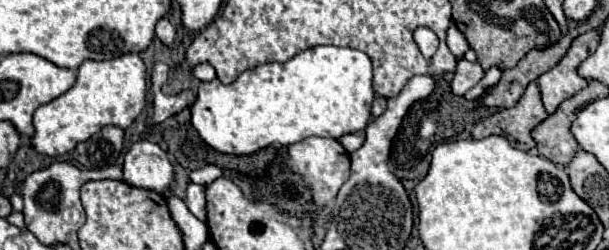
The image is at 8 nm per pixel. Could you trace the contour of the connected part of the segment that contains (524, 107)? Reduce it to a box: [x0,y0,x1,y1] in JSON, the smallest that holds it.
[471,82,549,150]

